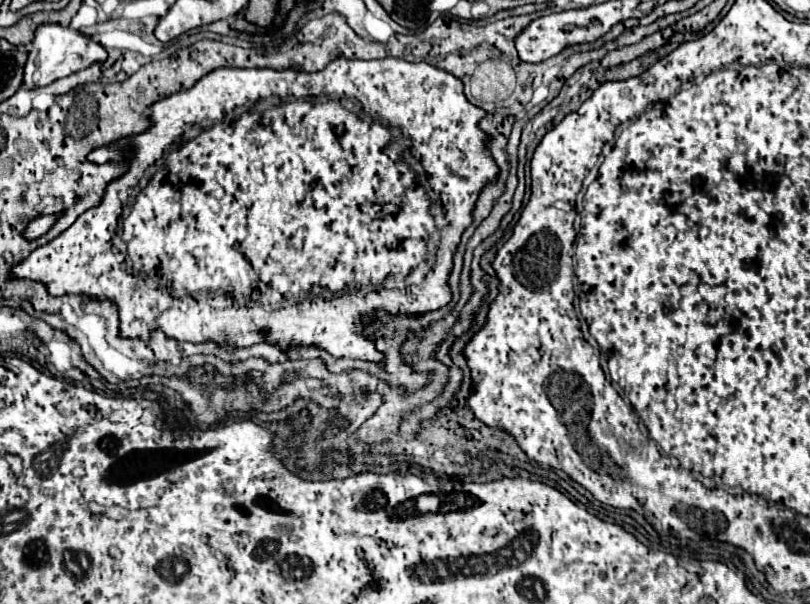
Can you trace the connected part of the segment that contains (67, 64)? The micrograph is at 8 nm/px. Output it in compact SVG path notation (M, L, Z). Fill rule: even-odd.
M41 25L41 27L37 27L35 39L31 43L29 59L27 59L25 73L23 73L23 85L31 85L31 89L39 89L61 77L87 69L93 63L103 63L105 59L107 59L105 49L99 43L95 43L91 37L81 35L81 33L77 33L69 27L61 27L61 25Z

